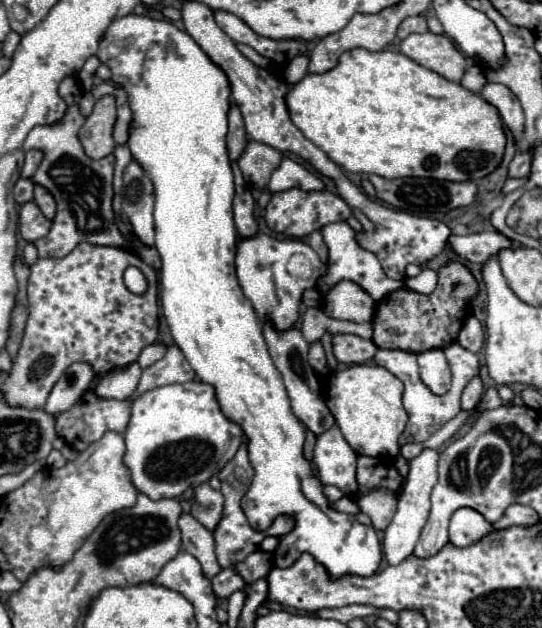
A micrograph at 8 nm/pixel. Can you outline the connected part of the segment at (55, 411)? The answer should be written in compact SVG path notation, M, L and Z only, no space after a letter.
M87 363L71 365L51 389L45 411L51 415L59 415L61 411L71 409L71 405L91 387L93 379L95 375L91 373L91 367Z

